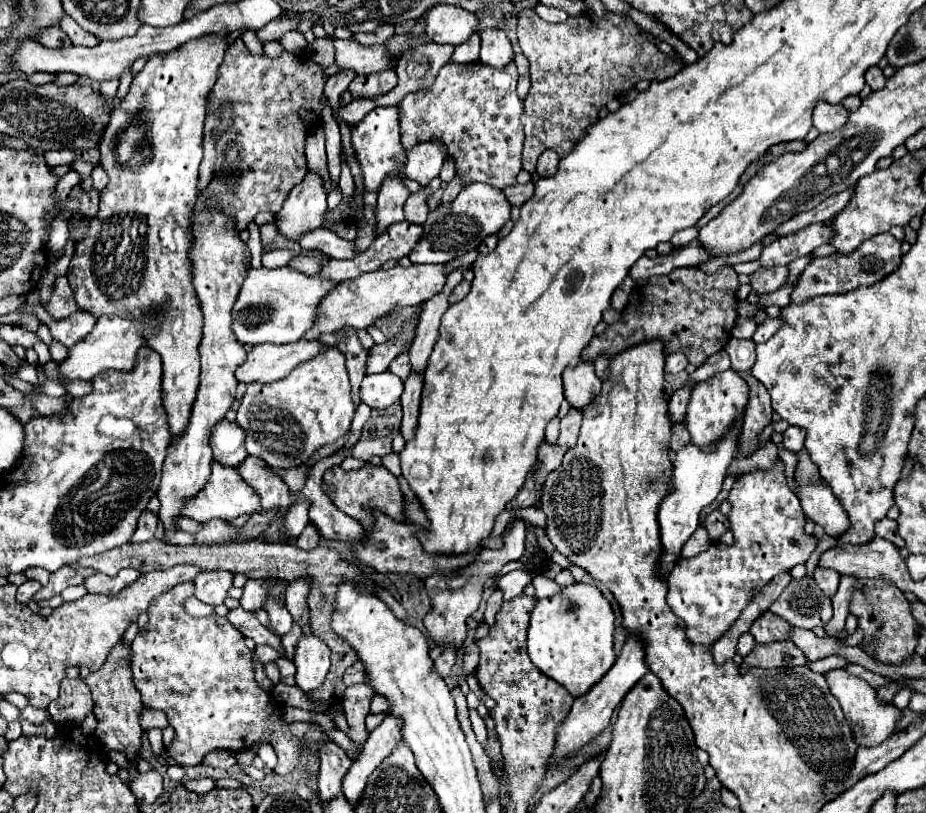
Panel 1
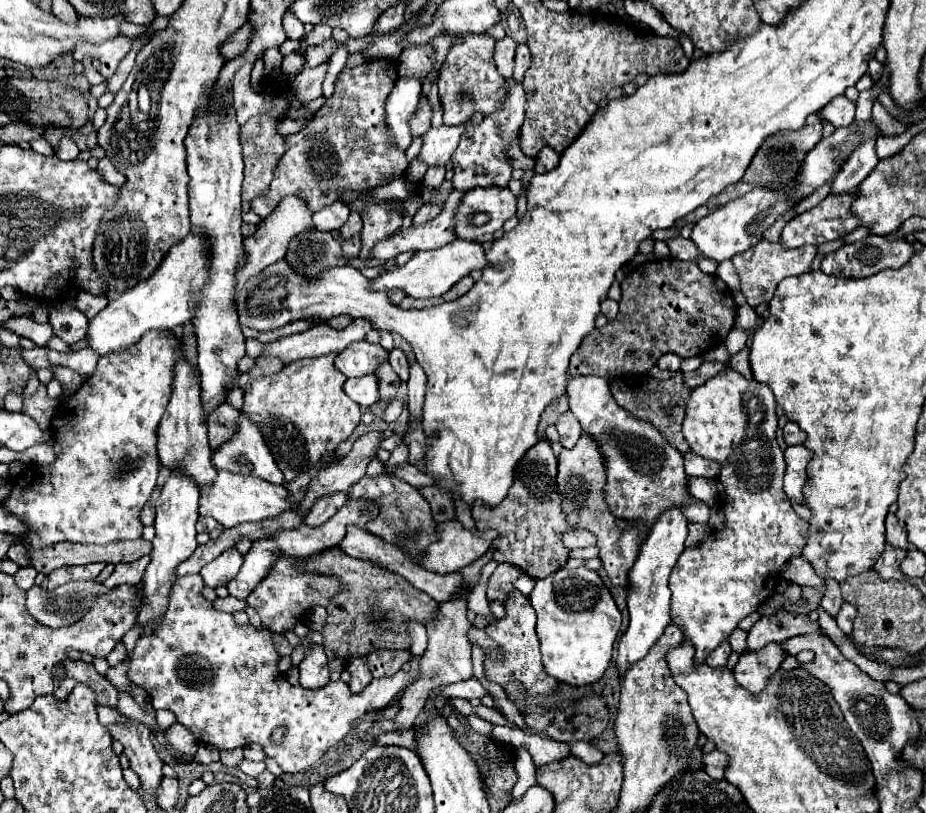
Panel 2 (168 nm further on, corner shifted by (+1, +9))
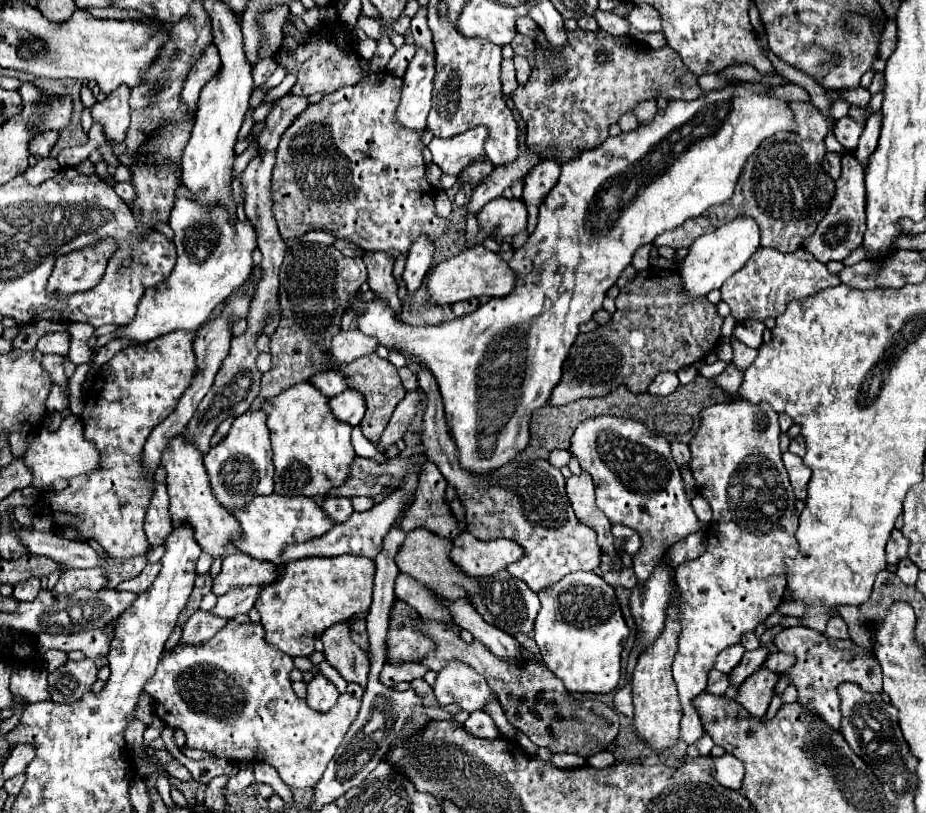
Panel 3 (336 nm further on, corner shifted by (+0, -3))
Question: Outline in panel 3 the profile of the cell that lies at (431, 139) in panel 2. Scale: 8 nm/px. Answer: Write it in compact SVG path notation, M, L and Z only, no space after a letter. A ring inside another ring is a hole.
M474 128L454 138L434 138L428 144L434 164L442 168L444 174L458 176L470 162L484 156L486 128Z

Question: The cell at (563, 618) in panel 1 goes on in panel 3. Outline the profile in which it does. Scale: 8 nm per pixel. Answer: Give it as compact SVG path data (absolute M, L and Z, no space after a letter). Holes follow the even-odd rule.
M572 572L538 596L542 608L534 622L534 640L546 668L564 682L568 692L612 692L620 682L622 640L630 634L614 588L594 572Z

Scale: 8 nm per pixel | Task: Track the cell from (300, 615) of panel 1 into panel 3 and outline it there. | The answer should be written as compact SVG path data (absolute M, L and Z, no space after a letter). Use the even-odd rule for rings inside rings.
M334 624L320 636L324 644L326 660L340 672L340 676L346 682L356 682L362 688L366 688L368 672L370 672L370 660L366 652L362 652L352 640L348 624Z

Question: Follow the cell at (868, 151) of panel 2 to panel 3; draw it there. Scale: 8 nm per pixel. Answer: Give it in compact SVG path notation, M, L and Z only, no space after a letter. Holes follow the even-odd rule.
M880 112L868 116L866 128L864 128L860 142L858 142L858 148L854 150L854 156L856 156L856 160L860 162L862 168L868 166L870 156L874 154L874 150L878 146L878 136L880 136Z

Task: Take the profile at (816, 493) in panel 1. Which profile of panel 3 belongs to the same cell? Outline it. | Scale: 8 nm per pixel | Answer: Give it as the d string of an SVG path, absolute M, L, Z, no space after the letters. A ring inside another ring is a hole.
M784 452L782 460L784 460L784 466L788 470L788 476L790 476L796 500L806 500L806 484L810 480L812 470L802 462L800 456L794 456L792 452Z

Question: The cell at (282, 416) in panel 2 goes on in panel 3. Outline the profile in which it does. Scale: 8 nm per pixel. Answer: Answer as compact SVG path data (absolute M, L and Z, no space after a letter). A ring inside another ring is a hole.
M300 382L282 394L268 398L262 412L268 416L270 440L274 450L274 492L280 496L324 496L330 488L340 486L348 476L354 446L350 440L352 426L334 418L330 398L314 384Z

